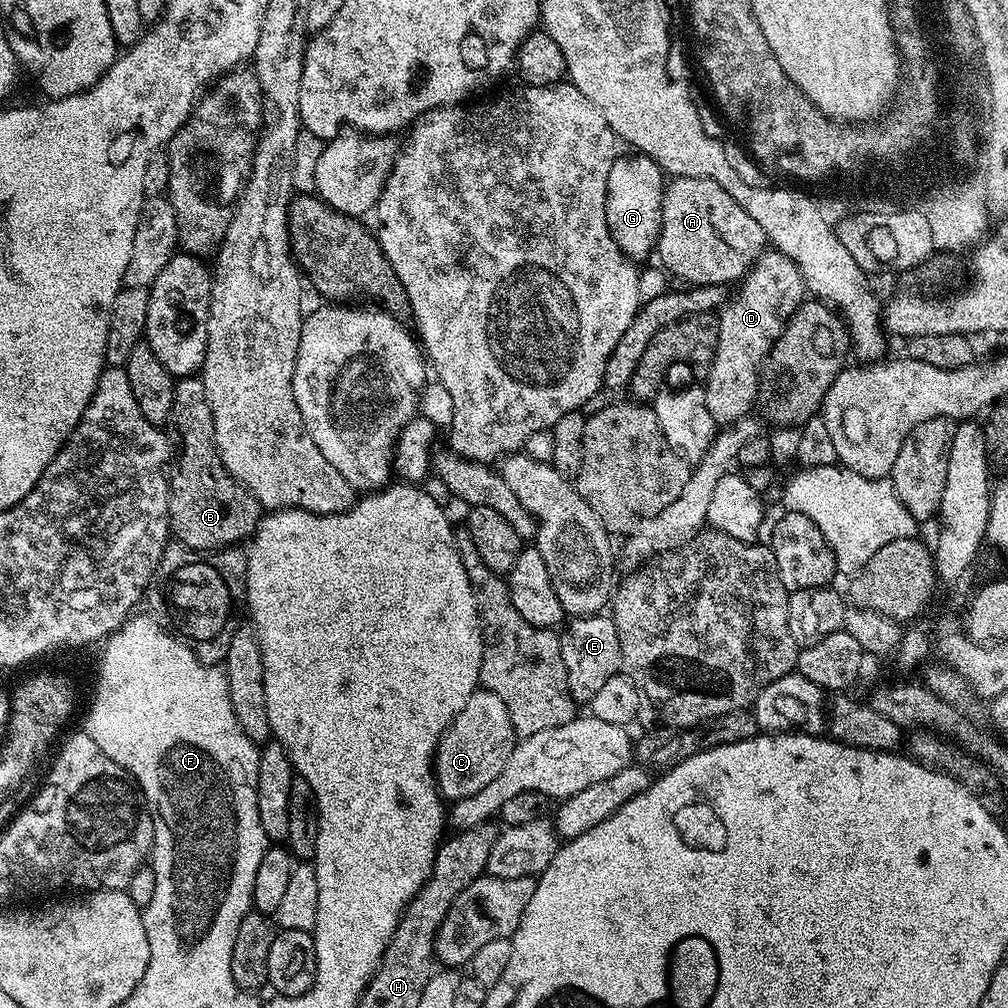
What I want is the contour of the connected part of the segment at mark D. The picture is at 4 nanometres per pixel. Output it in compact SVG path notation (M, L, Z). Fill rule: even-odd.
M765 250L753 262L747 274L739 281L740 289L734 292L728 303L719 309L720 321L714 324L716 329L716 349L711 364L707 365L708 381L702 384L706 406L715 418L717 425L727 426L749 415L753 411L760 391L760 370L764 367L764 359L772 349L772 341L778 339L788 320L798 311L806 299L804 275L798 266L786 254L775 250Z

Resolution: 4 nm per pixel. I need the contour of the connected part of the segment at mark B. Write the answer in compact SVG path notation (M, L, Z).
M185 376L176 380L174 406L166 425L166 435L170 445L170 471L168 472L168 527L185 548L195 548L205 554L229 546L239 545L239 540L247 541L256 531L262 519L262 506L240 481L226 470L216 449L213 438L214 422L212 411L206 398L203 379Z

